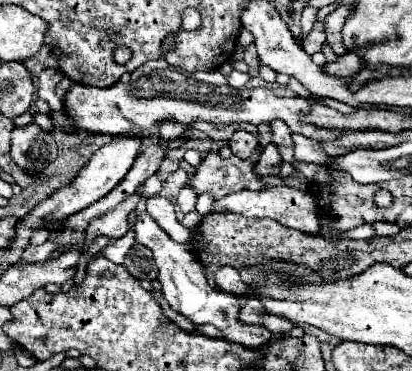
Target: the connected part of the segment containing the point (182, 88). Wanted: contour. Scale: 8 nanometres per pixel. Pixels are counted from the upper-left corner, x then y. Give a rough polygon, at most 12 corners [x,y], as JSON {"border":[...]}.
{"border":[[165,58],[111,88],[73,84],[63,110],[91,134],[145,134],[161,122],[215,128],[299,120],[305,98],[233,90],[219,70]]}

